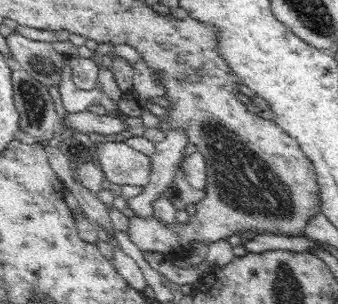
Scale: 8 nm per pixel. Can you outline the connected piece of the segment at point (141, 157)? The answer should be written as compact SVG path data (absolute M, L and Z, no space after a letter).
M125 142L96 144L94 153L110 187L145 187L149 183L152 168L150 157Z

